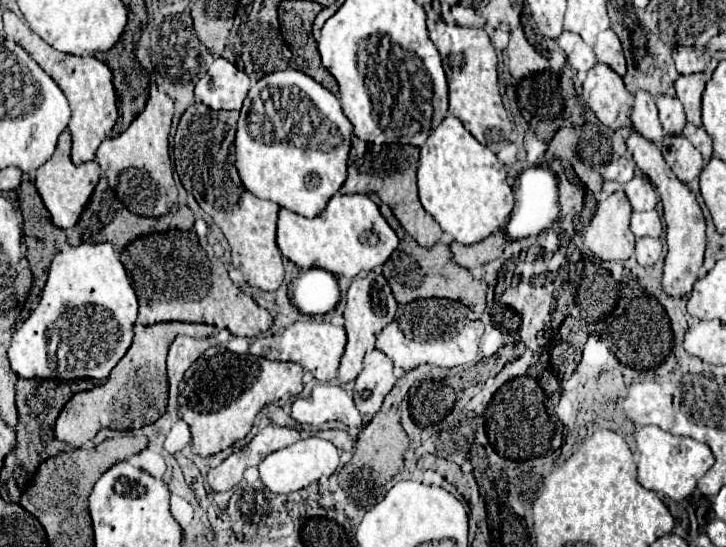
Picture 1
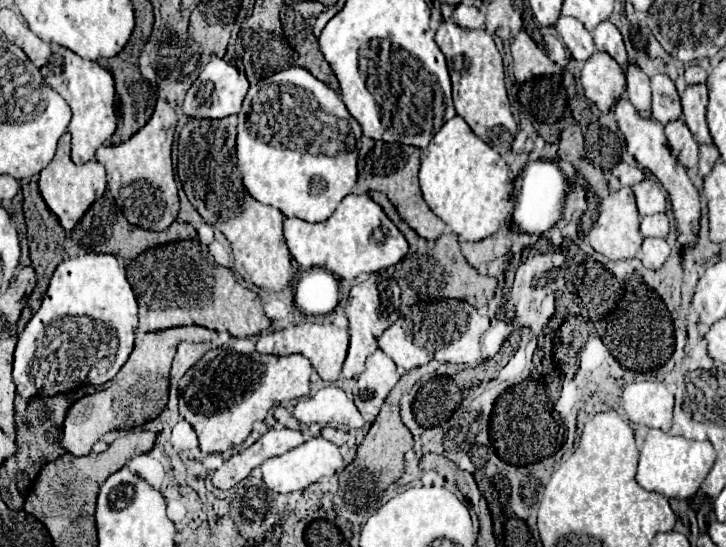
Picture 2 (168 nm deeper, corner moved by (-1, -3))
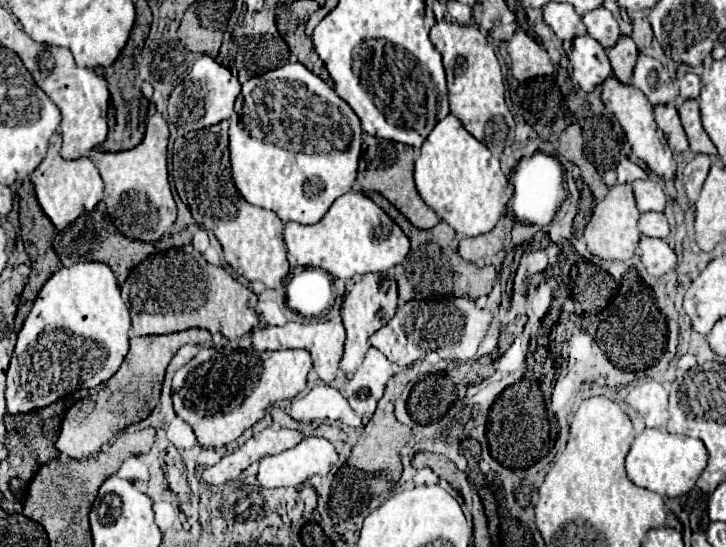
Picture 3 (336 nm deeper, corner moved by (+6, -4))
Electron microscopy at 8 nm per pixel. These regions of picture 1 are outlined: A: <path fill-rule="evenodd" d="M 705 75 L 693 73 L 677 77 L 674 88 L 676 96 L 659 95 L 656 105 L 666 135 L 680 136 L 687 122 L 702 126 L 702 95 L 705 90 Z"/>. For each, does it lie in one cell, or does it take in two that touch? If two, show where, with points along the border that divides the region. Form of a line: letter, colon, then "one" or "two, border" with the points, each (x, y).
A: two, border (676, 95), (676, 98), (682, 105), (687, 121)

